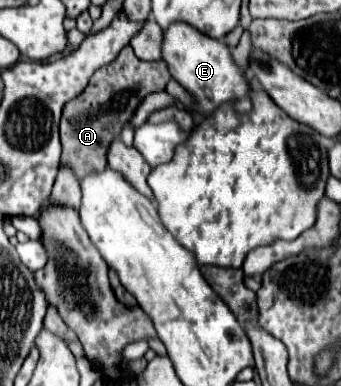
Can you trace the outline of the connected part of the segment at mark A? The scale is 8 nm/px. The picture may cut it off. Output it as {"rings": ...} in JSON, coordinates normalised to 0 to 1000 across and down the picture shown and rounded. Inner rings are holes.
{"rings":[[[370,117],[340,158],[293,174],[258,210],[252,231],[199,262],[182,282],[182,313],[176,313],[176,360],[182,360],[182,422],[205,427],[229,464],[240,464],[258,443],[299,443],[311,433],[311,391],[317,376],[352,350],[358,329],[375,319],[411,262],[452,236],[481,236],[487,215],[499,205],[493,168],[481,158],[411,158],[393,153],[393,132],[381,117]],[[340,246],[346,246],[346,277],[340,277]],[[340,324],[340,329],[323,329]]]}

